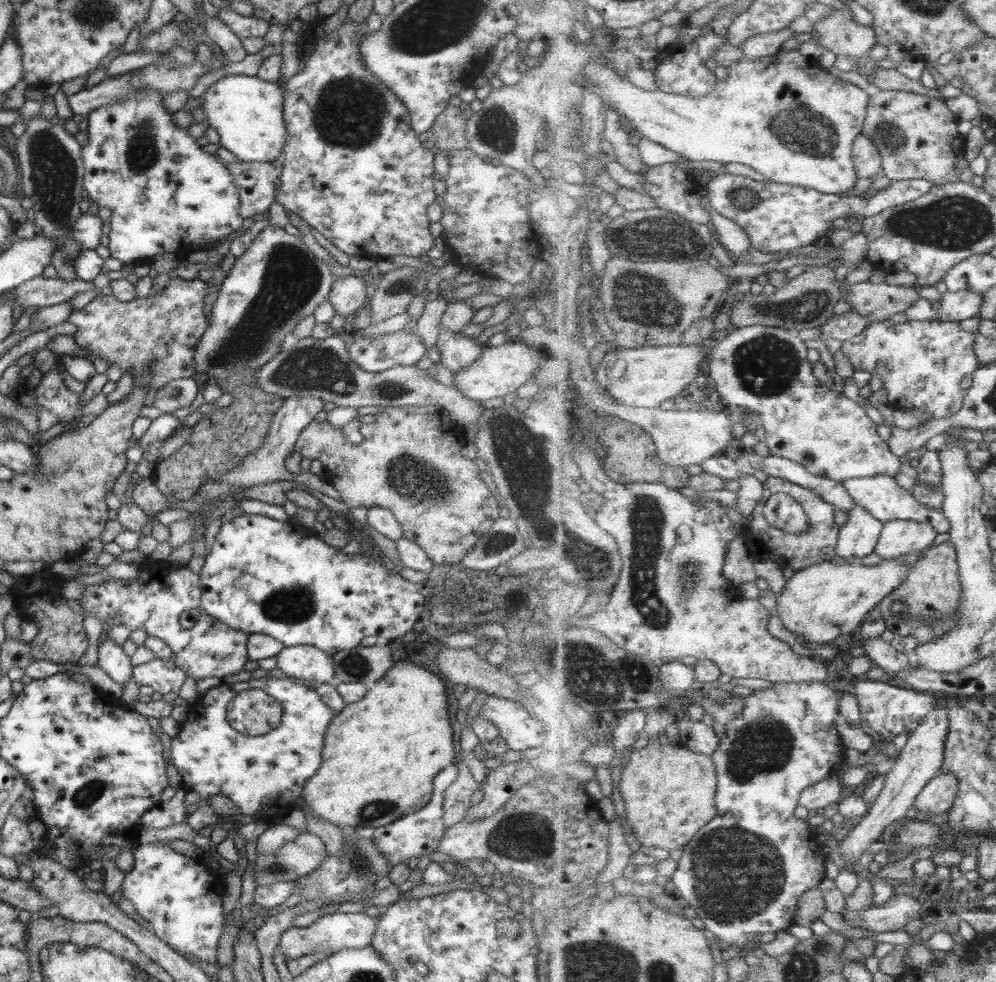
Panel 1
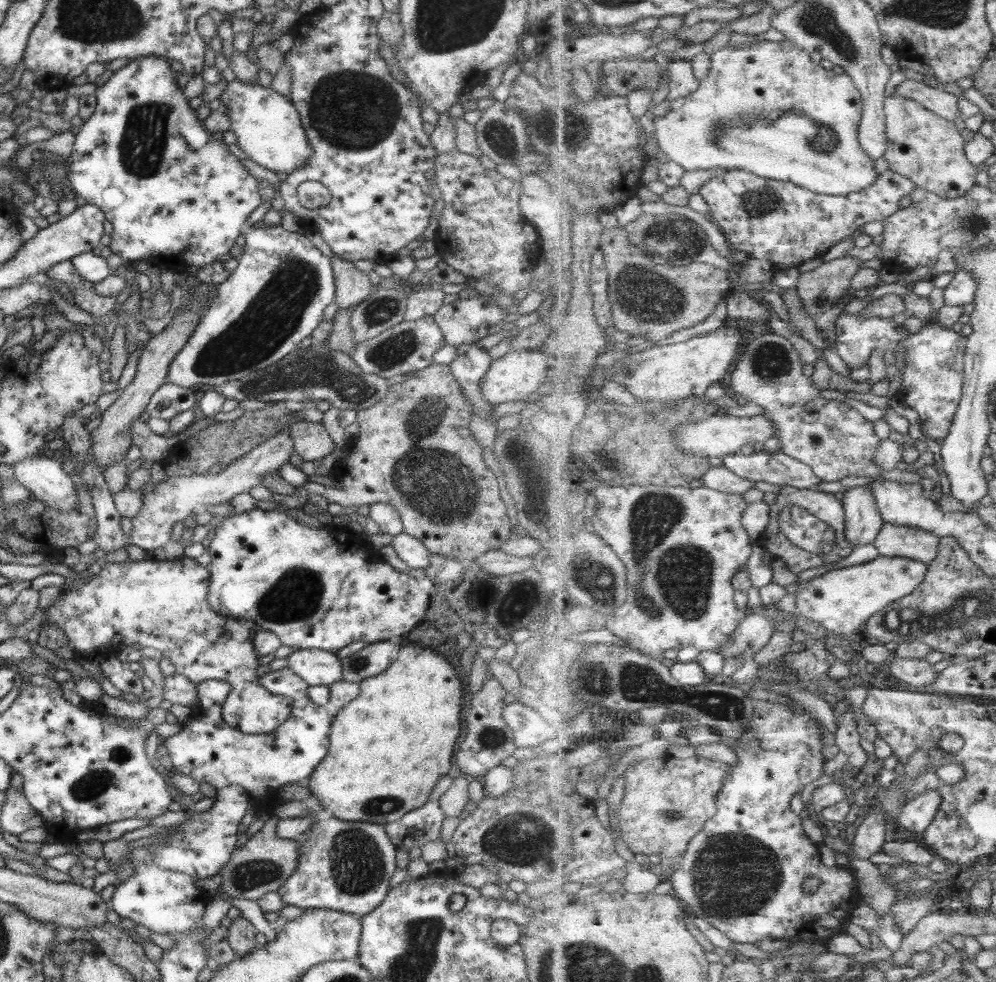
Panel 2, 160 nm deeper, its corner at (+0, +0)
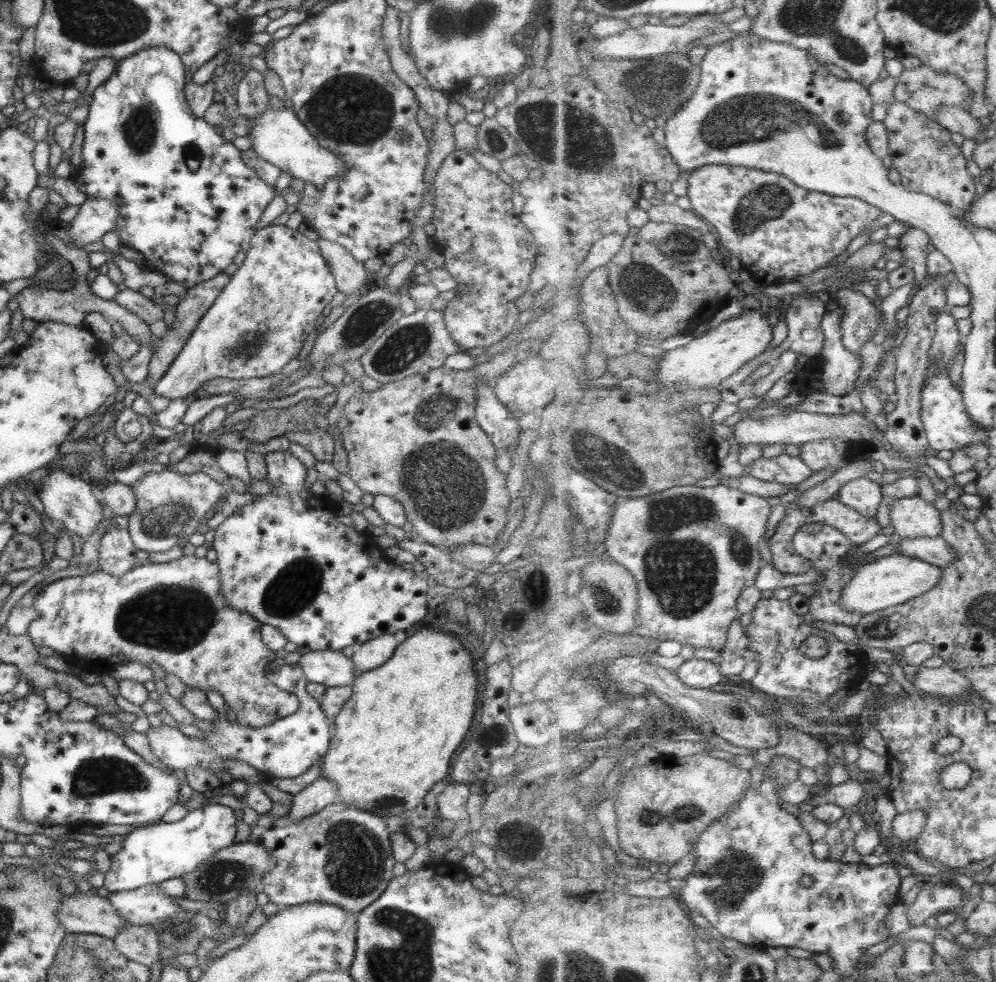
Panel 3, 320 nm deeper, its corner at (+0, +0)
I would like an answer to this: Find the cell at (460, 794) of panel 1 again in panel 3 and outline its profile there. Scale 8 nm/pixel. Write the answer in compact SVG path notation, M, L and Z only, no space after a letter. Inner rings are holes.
M445 781L445 788L436 796L436 812L445 820L465 820L465 801L469 796L466 784Z

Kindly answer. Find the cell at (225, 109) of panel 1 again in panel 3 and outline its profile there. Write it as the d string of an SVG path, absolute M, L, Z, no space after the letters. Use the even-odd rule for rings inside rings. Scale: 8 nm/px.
M268 109L255 119L249 120L250 126L247 136L251 138L251 149L257 157L268 162L283 174L311 183L314 188L322 188L328 180L341 175L345 171L345 164L341 156L329 152L319 146L315 138L305 129L305 126L295 117L292 110Z

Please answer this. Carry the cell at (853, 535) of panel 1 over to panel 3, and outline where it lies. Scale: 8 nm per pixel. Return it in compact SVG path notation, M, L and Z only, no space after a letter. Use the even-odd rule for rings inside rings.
M867 477L856 478L844 484L839 492L839 500L865 516L876 518L879 505L886 499L882 490L880 483Z

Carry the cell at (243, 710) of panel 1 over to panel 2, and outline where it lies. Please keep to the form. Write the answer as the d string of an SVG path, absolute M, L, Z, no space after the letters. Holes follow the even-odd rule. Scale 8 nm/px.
M190 557L179 559L125 560L118 563L101 562L100 570L89 581L78 587L61 588L59 598L45 609L45 620L36 630L55 626L65 637L67 644L73 640L71 647L75 653L95 653L101 658L115 655L118 649L130 646L139 651L142 648L153 648L161 653L163 659L169 660L176 674L195 684L204 681L222 681L231 690L221 705L220 717L223 722L243 734L270 734L292 711L289 698L278 694L269 694L255 676L257 652L253 646L257 628L254 622L235 620L216 614L209 608L204 598L209 584L209 571Z

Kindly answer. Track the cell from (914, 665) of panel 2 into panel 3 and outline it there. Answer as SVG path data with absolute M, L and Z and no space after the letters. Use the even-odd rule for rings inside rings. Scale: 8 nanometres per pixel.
M949 664L938 668L917 667L913 685L929 695L963 696L972 693L971 682Z

